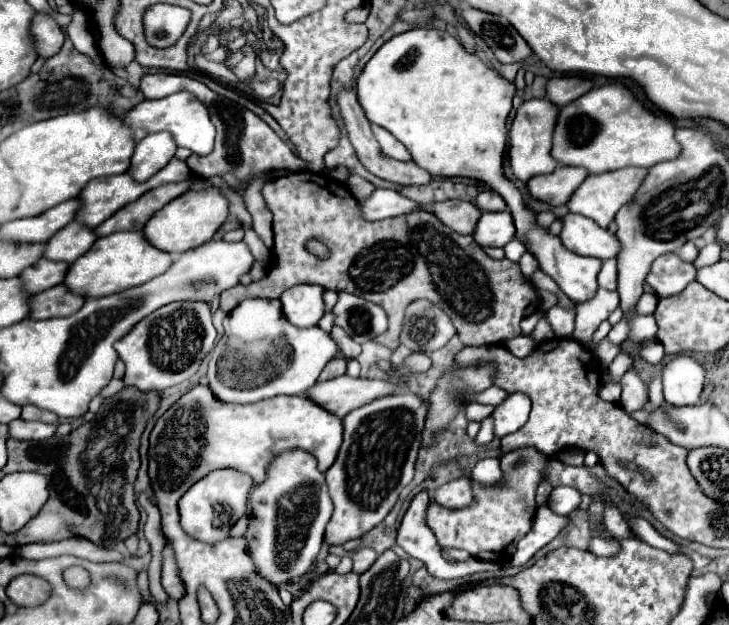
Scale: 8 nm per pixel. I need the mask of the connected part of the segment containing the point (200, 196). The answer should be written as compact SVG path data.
M209 186L203 190L185 192L177 200L171 200L171 204L161 208L161 212L157 212L157 216L153 216L153 220L145 226L145 236L149 236L149 242L155 248L181 254L209 242L217 234L217 230L225 224L227 216L229 216L229 200L217 186Z

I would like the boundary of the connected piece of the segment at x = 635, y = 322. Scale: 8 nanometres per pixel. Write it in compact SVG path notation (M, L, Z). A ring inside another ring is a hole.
M631 314L631 332L629 338L639 346L643 340L655 338L657 334L657 324L653 314L649 316L639 316L639 314Z

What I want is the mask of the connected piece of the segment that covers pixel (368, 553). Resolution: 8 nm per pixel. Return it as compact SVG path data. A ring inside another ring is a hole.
M361 546L361 548L355 550L355 554L351 558L353 558L353 572L363 574L377 560L377 552L373 548Z

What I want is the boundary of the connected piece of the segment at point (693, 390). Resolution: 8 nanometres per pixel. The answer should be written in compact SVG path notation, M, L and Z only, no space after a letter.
M679 354L663 366L663 396L669 404L697 404L703 390L705 368L687 354Z

